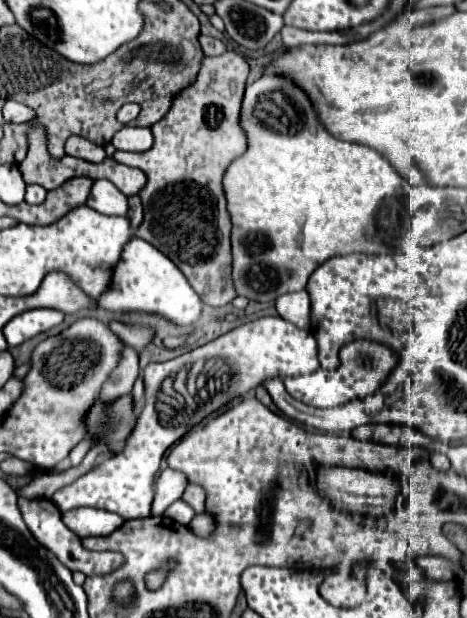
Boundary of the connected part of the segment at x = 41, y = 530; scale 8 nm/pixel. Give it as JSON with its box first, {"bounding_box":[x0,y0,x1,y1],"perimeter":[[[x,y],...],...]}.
{"bounding_box":[18,498,124,576],"perimeter":[[[18,498],[18,506],[20,506],[20,512],[22,512],[22,518],[28,526],[28,530],[32,532],[32,536],[42,544],[46,546],[46,550],[50,550],[52,554],[56,554],[56,558],[68,566],[70,572],[82,572],[86,576],[104,576],[104,574],[110,574],[112,570],[116,570],[116,566],[122,566],[124,564],[124,556],[122,554],[116,554],[116,552],[92,552],[92,550],[86,550],[82,546],[82,540],[64,526],[62,518],[60,518],[60,510],[58,506],[48,500],[48,498],[36,498],[36,500],[28,500],[28,498]]]}

